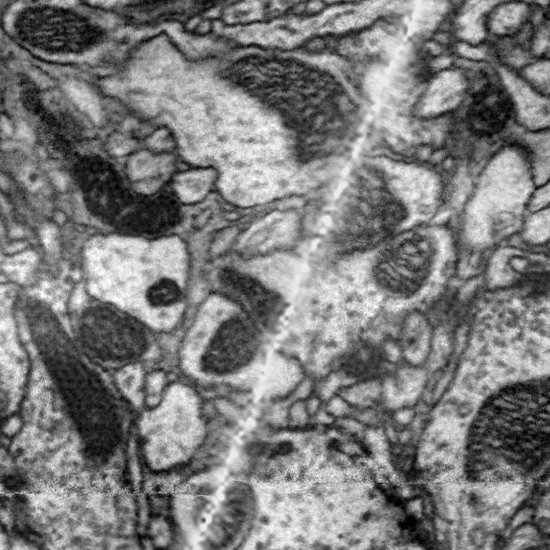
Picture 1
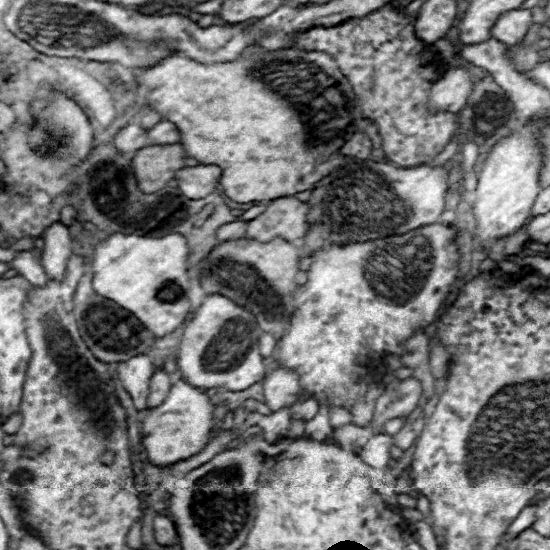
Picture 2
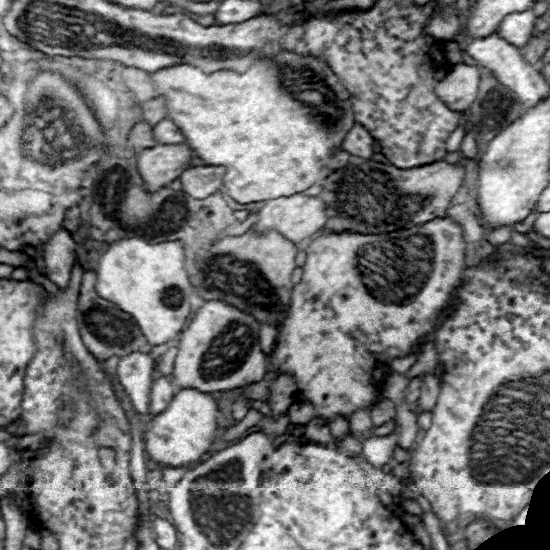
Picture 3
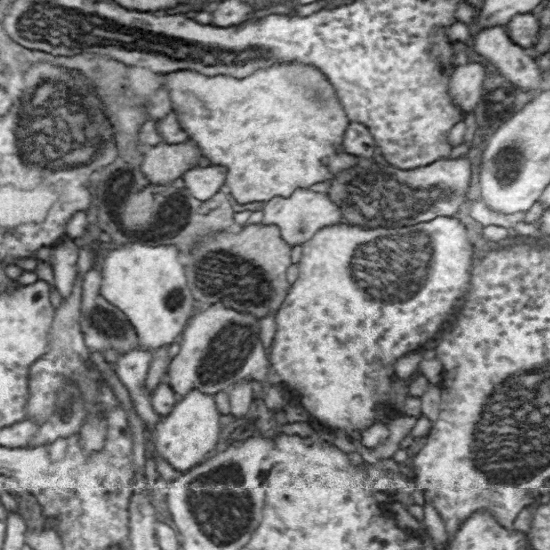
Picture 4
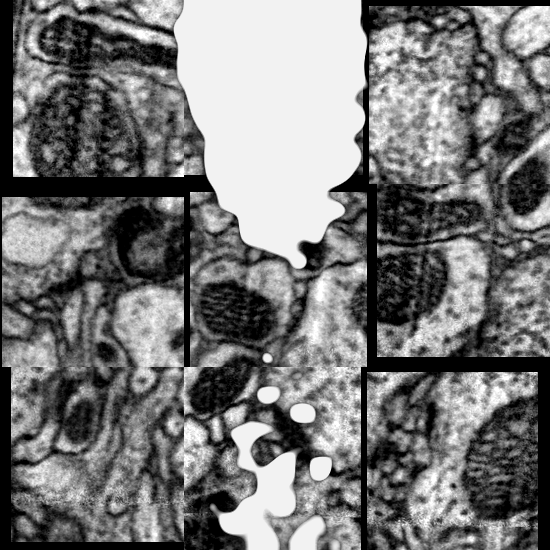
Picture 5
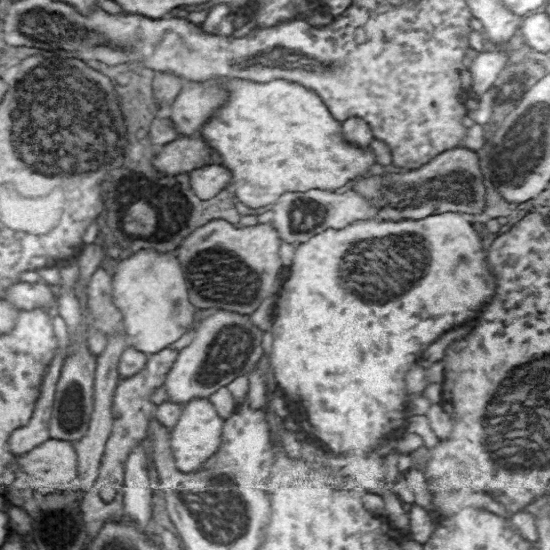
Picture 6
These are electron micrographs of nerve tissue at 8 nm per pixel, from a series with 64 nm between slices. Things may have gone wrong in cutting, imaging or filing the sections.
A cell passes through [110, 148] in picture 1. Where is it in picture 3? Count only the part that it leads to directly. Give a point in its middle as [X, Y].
[141, 137]

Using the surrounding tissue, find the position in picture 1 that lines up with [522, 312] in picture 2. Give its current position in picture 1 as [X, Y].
[524, 307]

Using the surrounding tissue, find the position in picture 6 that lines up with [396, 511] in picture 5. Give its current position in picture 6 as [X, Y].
[410, 475]

